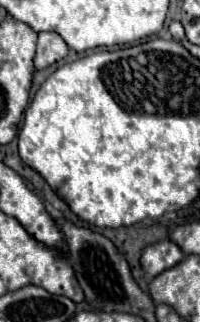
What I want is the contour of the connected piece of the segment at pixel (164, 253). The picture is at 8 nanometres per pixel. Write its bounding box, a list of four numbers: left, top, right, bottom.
[141,241,183,277]

